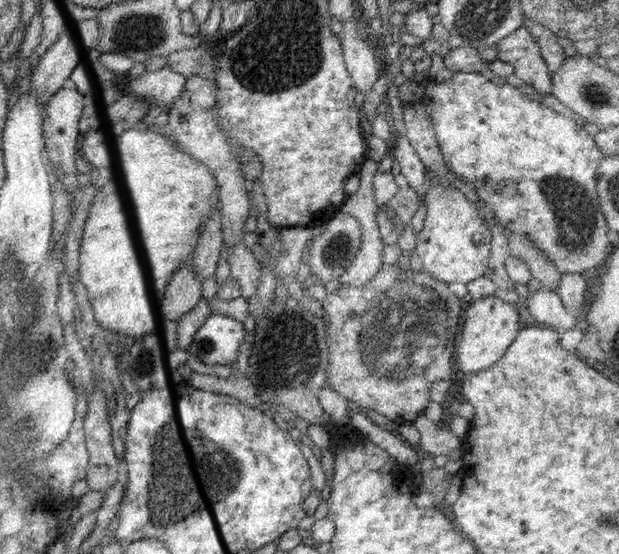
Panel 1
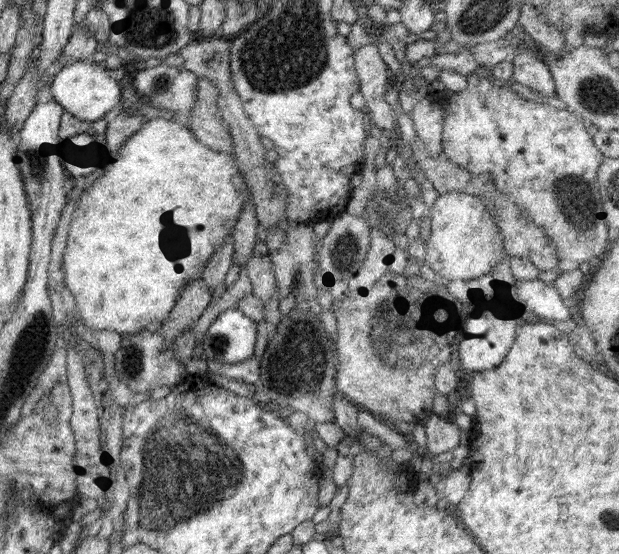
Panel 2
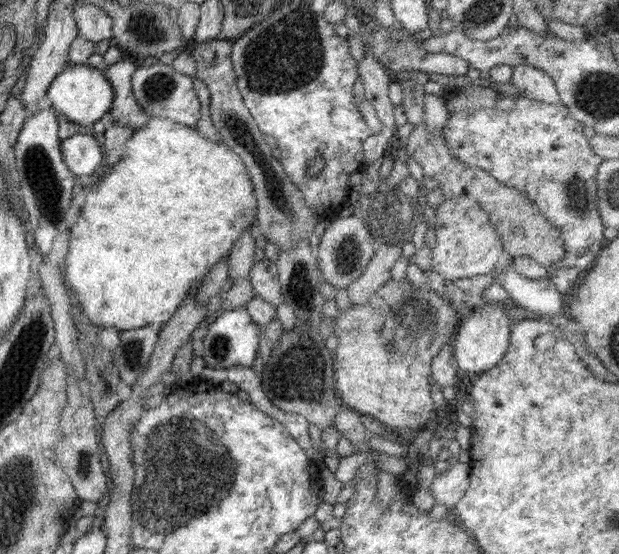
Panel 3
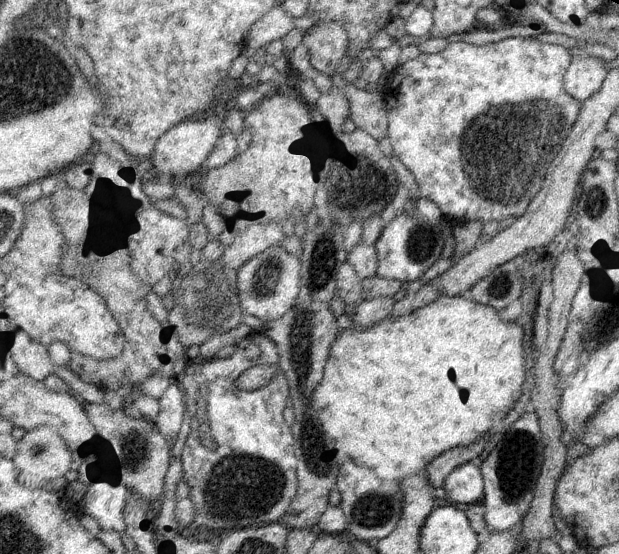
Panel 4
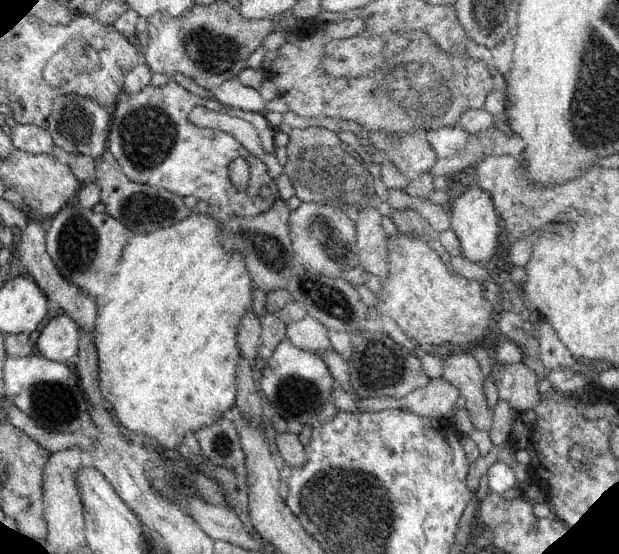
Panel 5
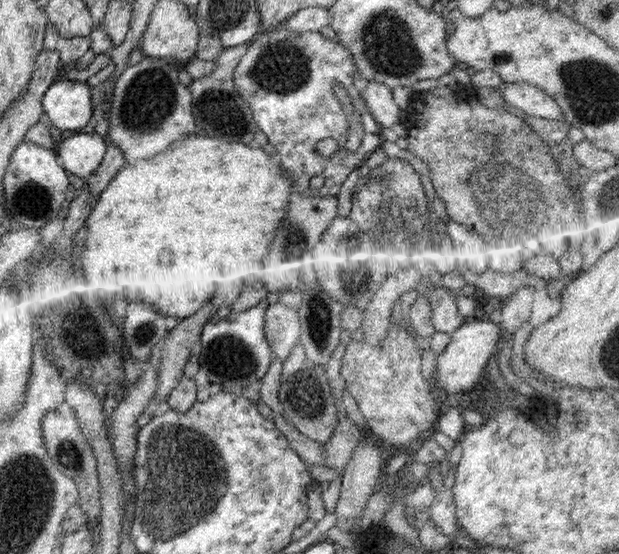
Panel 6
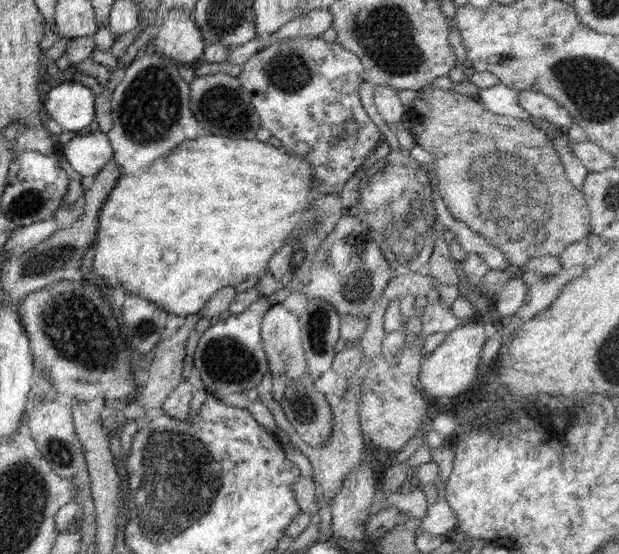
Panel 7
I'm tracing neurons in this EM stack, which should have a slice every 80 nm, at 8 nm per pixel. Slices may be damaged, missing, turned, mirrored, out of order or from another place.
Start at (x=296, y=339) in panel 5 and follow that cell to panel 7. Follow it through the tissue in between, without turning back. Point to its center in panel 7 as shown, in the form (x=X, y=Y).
(x=282, y=343)

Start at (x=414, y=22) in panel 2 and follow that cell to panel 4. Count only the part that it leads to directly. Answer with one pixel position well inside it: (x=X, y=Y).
(x=105, y=499)

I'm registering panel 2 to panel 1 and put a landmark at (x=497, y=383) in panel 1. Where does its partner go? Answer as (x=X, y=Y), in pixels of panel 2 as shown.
(x=502, y=381)

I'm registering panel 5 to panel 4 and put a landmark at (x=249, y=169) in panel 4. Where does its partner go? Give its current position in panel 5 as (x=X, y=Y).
(x=431, y=264)

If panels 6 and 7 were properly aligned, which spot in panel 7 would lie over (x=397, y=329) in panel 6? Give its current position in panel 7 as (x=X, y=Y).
(x=393, y=330)

